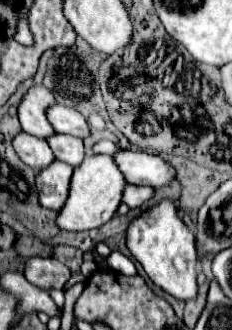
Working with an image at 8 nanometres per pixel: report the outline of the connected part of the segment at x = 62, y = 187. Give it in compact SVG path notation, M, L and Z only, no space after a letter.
M55 160L51 166L43 168L37 174L37 188L39 188L39 202L45 208L61 210L63 202L67 200L69 182L71 182L73 168L65 162Z

